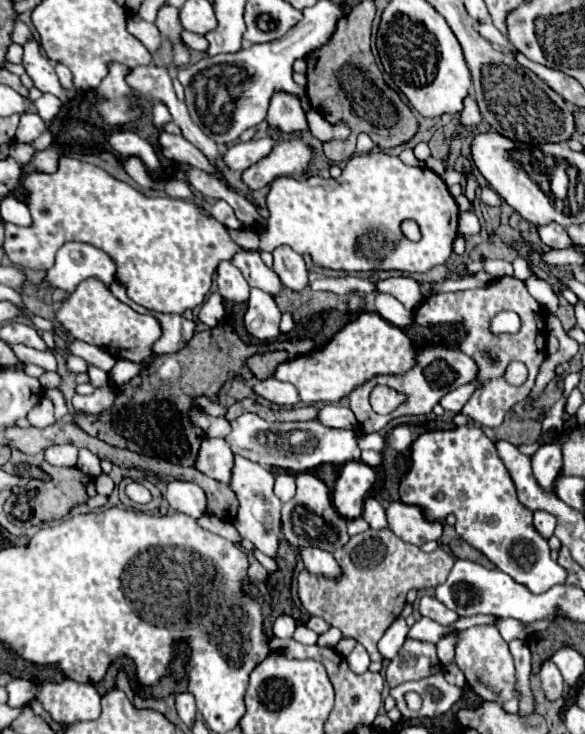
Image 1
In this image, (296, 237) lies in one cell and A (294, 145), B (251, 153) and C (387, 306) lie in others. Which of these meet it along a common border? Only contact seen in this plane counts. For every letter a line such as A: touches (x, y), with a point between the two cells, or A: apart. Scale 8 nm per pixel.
A: touches (284, 175)
B: apart
C: apart

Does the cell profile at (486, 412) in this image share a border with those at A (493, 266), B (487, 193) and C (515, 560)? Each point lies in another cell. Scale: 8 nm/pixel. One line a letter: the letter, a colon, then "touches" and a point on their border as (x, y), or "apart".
A: touches (503, 276)
B: apart
C: touches (476, 424)

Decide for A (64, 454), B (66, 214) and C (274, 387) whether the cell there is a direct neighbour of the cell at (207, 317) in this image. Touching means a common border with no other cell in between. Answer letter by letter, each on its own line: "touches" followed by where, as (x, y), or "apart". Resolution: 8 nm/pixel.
A: apart
B: touches (202, 302)
C: apart

